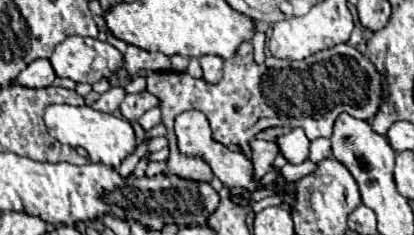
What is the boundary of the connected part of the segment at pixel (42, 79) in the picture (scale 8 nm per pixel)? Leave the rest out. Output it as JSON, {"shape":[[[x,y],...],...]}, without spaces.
{"shape":[[[34,60],[20,72],[16,82],[26,88],[48,88],[54,82],[54,78],[56,74],[48,60]]]}

